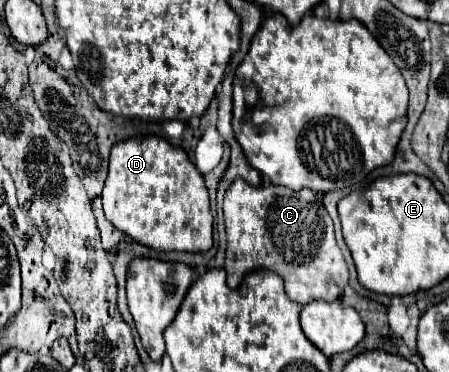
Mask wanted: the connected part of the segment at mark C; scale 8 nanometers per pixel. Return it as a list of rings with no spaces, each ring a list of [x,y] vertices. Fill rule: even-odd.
[[[235,179],[223,199],[227,251],[225,271],[227,285],[237,289],[243,275],[255,267],[269,269],[285,281],[285,293],[291,301],[307,305],[313,299],[335,301],[347,285],[347,265],[337,247],[335,229],[319,195],[293,193],[281,185],[269,189],[253,187],[243,179]],[[313,247],[319,247],[313,257]]]

